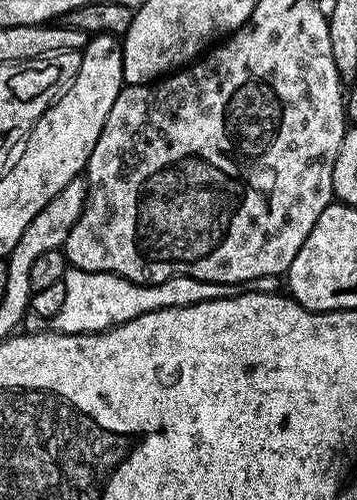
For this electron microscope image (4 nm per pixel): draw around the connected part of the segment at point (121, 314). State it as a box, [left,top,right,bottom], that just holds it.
[47,268,199,334]

